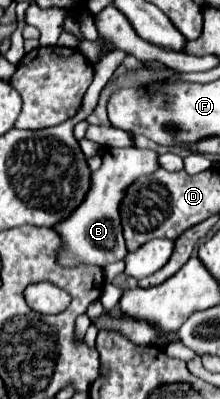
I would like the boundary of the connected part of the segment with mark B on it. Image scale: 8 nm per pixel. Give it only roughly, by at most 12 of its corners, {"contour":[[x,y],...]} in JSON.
{"contour":[[108,148],[84,206],[54,226],[60,264],[126,258],[120,198],[160,166],[142,148]]}

